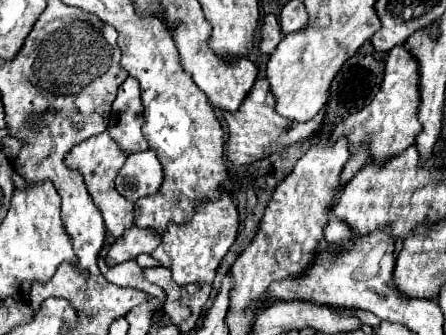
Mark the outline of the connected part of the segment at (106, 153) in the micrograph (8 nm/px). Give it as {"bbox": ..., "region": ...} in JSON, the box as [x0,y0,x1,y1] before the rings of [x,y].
{"bbox":[65,131,135,239],"region":[[[107,131],[79,143],[77,147],[73,147],[73,151],[69,151],[69,155],[65,155],[65,165],[83,175],[89,195],[93,197],[95,207],[101,211],[101,215],[105,219],[107,233],[113,239],[119,239],[129,227],[133,227],[133,221],[135,221],[135,203],[125,199],[123,195],[119,195],[115,189],[115,177],[117,177],[119,169],[123,167],[125,159],[127,159],[127,155],[117,147],[117,143],[109,137]]]}

